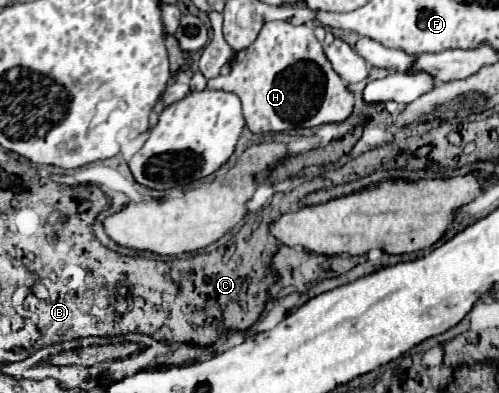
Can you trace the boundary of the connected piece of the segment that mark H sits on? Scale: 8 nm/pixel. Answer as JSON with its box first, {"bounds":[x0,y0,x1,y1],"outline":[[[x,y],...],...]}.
{"bounds":[207,21,353,133],"outline":[[[269,21],[263,25],[259,37],[255,39],[253,45],[249,45],[245,49],[245,59],[235,59],[231,63],[231,73],[227,77],[215,77],[215,79],[209,79],[207,83],[209,89],[215,89],[215,91],[231,91],[239,97],[241,101],[241,107],[243,107],[243,117],[245,117],[245,123],[247,127],[253,131],[253,133],[269,133],[269,131],[287,131],[287,129],[295,129],[295,127],[317,127],[317,125],[323,125],[323,123],[339,123],[339,121],[345,121],[349,115],[351,115],[351,109],[353,109],[353,93],[347,89],[347,83],[329,67],[329,61],[325,59],[323,55],[323,47],[321,43],[315,39],[313,35],[313,27],[311,25],[291,25],[289,21]]]}

